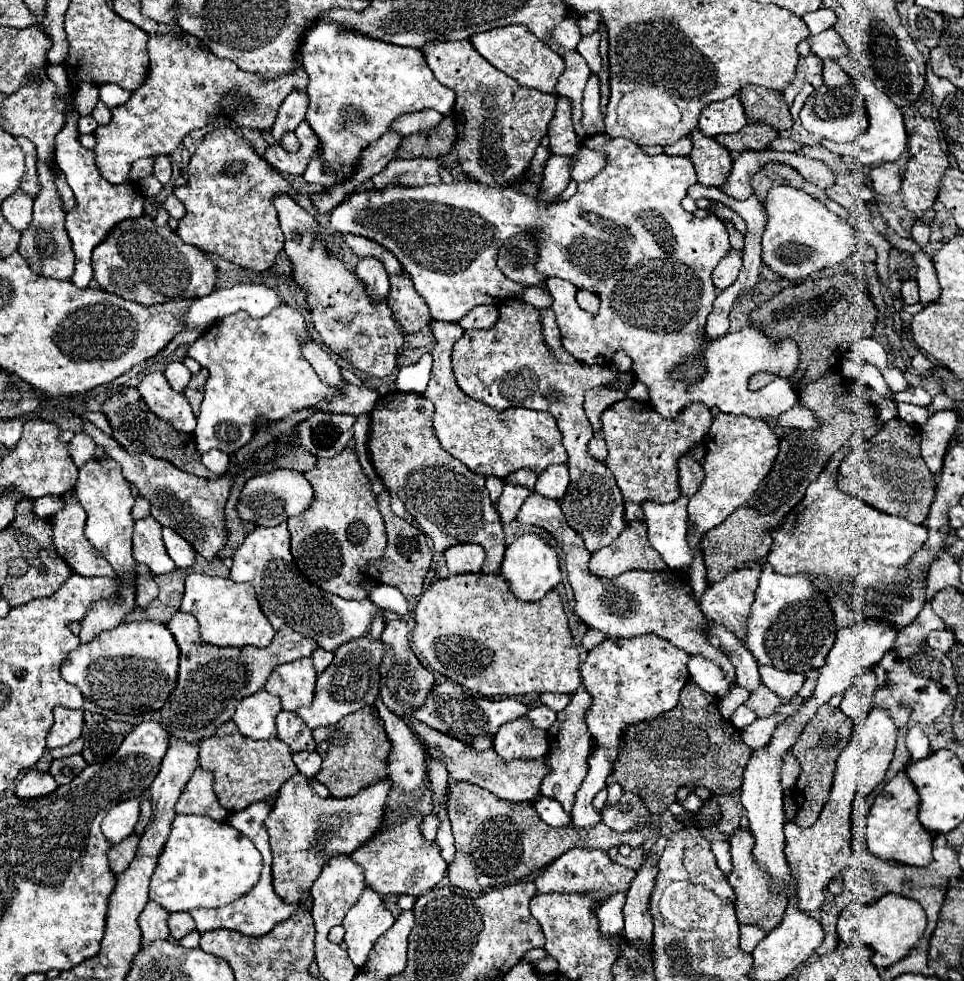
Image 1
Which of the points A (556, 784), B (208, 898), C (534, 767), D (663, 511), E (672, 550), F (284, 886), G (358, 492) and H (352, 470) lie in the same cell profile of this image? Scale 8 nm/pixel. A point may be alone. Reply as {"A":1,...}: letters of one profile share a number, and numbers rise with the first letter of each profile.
{"A":1,"B":2,"C":3,"D":4,"E":4,"F":5,"G":6,"H":6}

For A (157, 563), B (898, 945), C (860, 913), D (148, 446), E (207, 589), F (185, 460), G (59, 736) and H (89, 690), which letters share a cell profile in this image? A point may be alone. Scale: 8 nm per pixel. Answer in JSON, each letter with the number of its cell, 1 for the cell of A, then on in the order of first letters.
{"A":1,"B":2,"C":2,"D":3,"E":4,"F":3,"G":5,"H":6}

